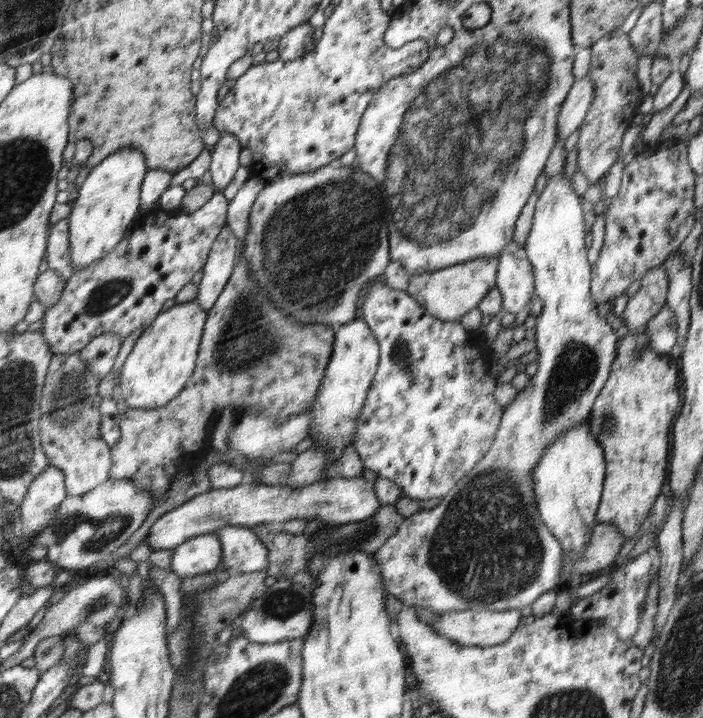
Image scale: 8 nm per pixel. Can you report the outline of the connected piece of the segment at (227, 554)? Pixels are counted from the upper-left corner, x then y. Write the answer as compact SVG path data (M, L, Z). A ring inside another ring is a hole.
M224 526L214 533L220 537L223 547L224 569L237 572L267 570L269 557L266 546L250 528Z

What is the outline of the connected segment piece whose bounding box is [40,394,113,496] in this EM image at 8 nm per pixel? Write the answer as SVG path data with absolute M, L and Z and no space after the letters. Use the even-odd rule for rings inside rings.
M88 394L82 400L82 412L78 414L80 420L86 420L86 428L80 432L74 432L68 426L62 428L60 422L54 422L50 418L43 420L40 426L41 431L41 445L45 449L45 454L49 458L50 465L56 465L66 473L66 489L71 496L86 495L86 492L92 491L99 485L108 481L108 470L110 470L110 448L106 440L101 436L101 413L98 412L100 407L100 398L98 394ZM88 410L88 412L86 412Z

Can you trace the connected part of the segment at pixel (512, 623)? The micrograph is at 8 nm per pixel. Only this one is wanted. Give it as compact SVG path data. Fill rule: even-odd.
M514 609L506 612L460 610L441 614L438 622L430 627L445 640L461 646L490 647L508 640L518 622L520 612Z

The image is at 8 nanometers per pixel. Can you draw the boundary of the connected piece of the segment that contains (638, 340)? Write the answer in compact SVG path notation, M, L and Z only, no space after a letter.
M645 331L628 332L618 340L616 360L602 390L598 393L594 406L587 418L592 437L602 445L606 461L606 479L595 520L614 526L628 541L651 515L654 503L661 495L666 482L668 468L668 430L672 426L674 414L680 404L678 390L678 368L674 357L669 353L658 353L652 350Z

